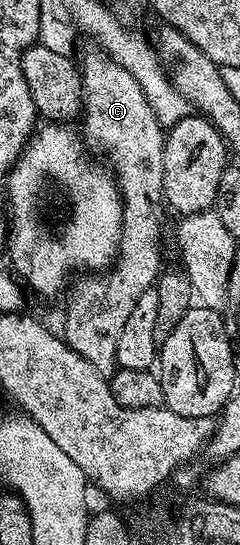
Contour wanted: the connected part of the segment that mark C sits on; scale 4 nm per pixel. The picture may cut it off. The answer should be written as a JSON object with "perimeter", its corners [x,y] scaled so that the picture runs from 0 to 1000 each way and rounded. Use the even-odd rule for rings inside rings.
{"perimeter":[[[396,92],[342,110],[342,141],[350,145],[350,194],[342,222],[367,233],[367,250],[483,284],[500,305],[492,317],[496,349],[513,361],[513,418],[504,422],[492,475],[463,494],[467,508],[438,521],[367,521],[317,536],[317,545],[283,558],[283,582],[267,587],[263,624],[358,664],[375,664],[413,683],[463,686],[483,681],[483,644],[492,618],[525,598],[525,583],[542,583],[575,545],[638,527],[650,508],[675,497],[667,486],[667,382],[675,347],[683,343],[683,251],[688,237],[658,224],[625,187],[608,187],[608,172],[550,136],[492,114],[475,114],[429,94]]]}

